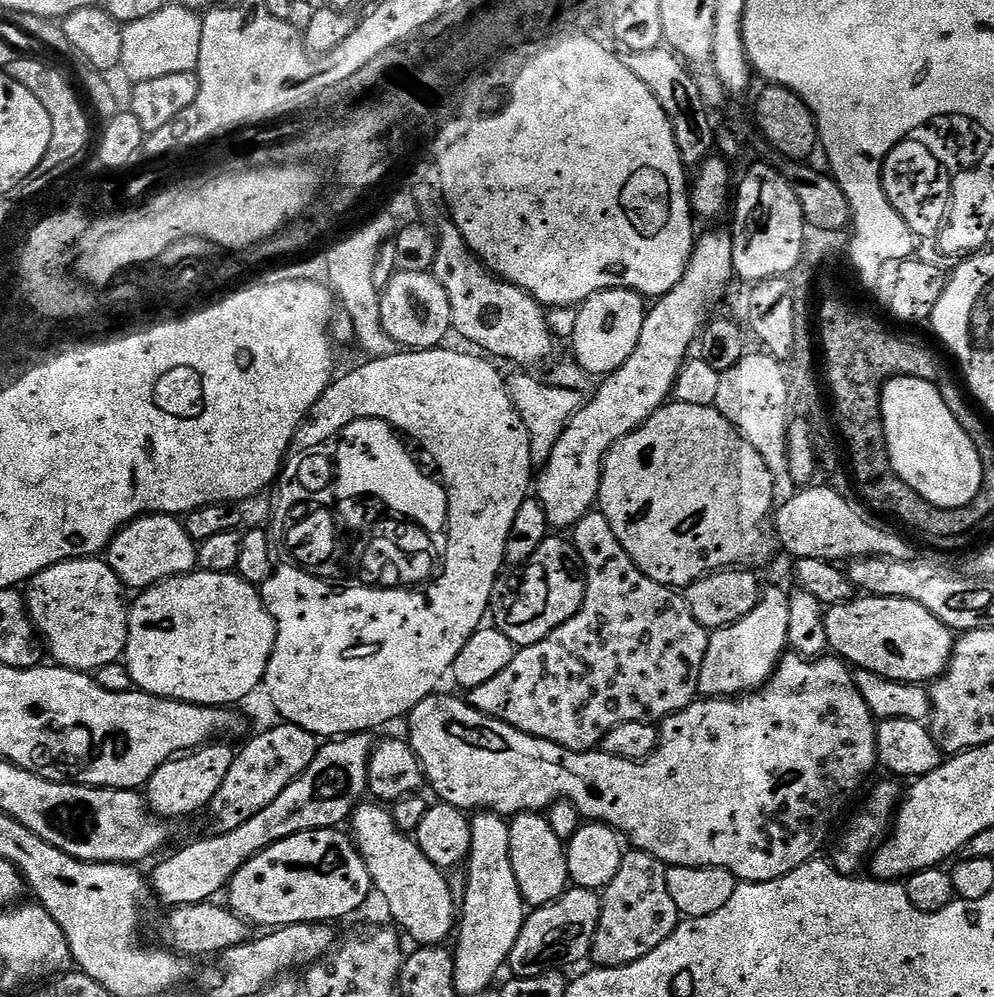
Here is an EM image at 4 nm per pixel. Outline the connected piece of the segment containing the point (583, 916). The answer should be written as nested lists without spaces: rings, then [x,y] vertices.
[[[569,887],[553,904],[531,909],[525,915],[522,934],[518,934],[518,942],[514,942],[514,950],[510,950],[507,967],[512,968],[511,975],[540,976],[543,972],[560,970],[563,964],[580,964],[592,955],[594,934],[600,921],[601,897],[593,889]]]

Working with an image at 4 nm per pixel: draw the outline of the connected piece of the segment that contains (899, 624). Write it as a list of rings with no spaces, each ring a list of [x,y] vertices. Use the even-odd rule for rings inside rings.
[[[867,594],[859,598],[831,605],[824,613],[828,647],[839,659],[903,684],[924,686],[946,671],[952,660],[954,633],[926,606],[902,598]]]

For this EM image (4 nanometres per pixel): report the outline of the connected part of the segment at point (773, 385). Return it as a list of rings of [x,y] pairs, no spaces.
[[[767,352],[747,353],[730,370],[720,373],[714,407],[750,442],[775,476],[787,473],[788,427],[792,421],[792,388],[783,363]]]

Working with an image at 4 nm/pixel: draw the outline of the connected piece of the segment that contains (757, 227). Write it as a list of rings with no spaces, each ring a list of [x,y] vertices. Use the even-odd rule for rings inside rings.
[[[771,163],[756,164],[744,176],[744,181],[739,181],[734,192],[734,212],[736,208],[736,221],[730,227],[732,237],[732,261],[734,273],[744,280],[749,280],[749,285],[755,286],[764,280],[787,277],[801,267],[804,248],[805,217],[803,208],[794,194],[788,179],[781,172],[772,167]]]

